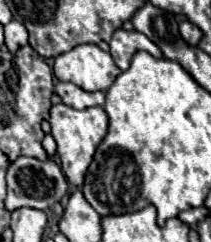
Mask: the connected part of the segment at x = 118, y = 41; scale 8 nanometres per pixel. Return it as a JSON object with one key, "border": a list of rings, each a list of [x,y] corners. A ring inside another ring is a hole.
{"border":[[[118,29],[112,35],[110,41],[110,55],[114,59],[114,63],[126,71],[130,67],[130,59],[136,51],[148,51],[154,57],[162,57],[162,51],[158,49],[158,45],[154,45],[146,35],[138,33],[138,31],[126,31],[126,29]]]}

